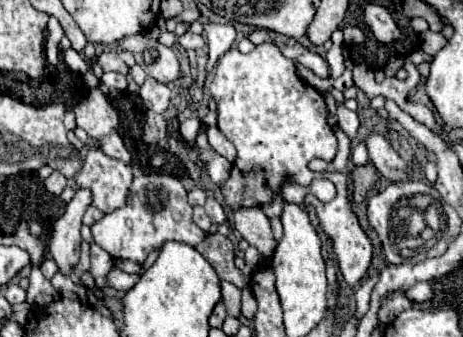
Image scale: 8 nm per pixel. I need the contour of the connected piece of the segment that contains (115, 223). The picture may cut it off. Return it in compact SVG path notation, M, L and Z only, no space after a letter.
M140 175L134 179L128 195L128 203L104 215L92 225L94 243L110 253L112 259L128 259L144 263L146 257L160 249L164 241L184 241L196 247L206 233L192 221L192 207L186 201L186 189L176 177L166 175Z

